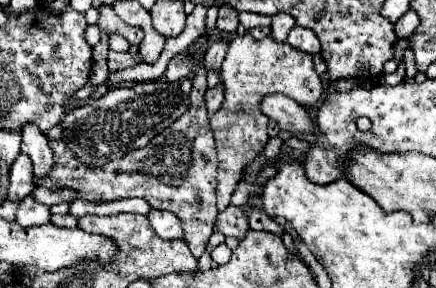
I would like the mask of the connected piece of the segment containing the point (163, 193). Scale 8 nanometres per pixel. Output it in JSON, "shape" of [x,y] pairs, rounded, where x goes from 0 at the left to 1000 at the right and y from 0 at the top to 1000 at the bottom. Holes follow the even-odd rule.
{"shape":[[[459,208],[450,257],[440,271],[436,382],[422,389],[399,431],[339,493],[335,514],[294,528],[271,563],[252,563],[239,583],[202,583],[183,569],[156,500],[133,479],[115,486],[124,521],[124,590],[101,625],[83,625],[87,646],[106,653],[170,653],[183,667],[188,694],[206,701],[252,701],[280,688],[330,688],[349,722],[399,736],[422,778],[422,833],[431,840],[450,896],[472,868],[472,840],[486,819],[486,778],[500,750],[495,729],[495,500],[477,424],[477,389],[468,368],[472,319],[472,243],[468,208]],[[413,458],[413,465],[390,465]]]}

